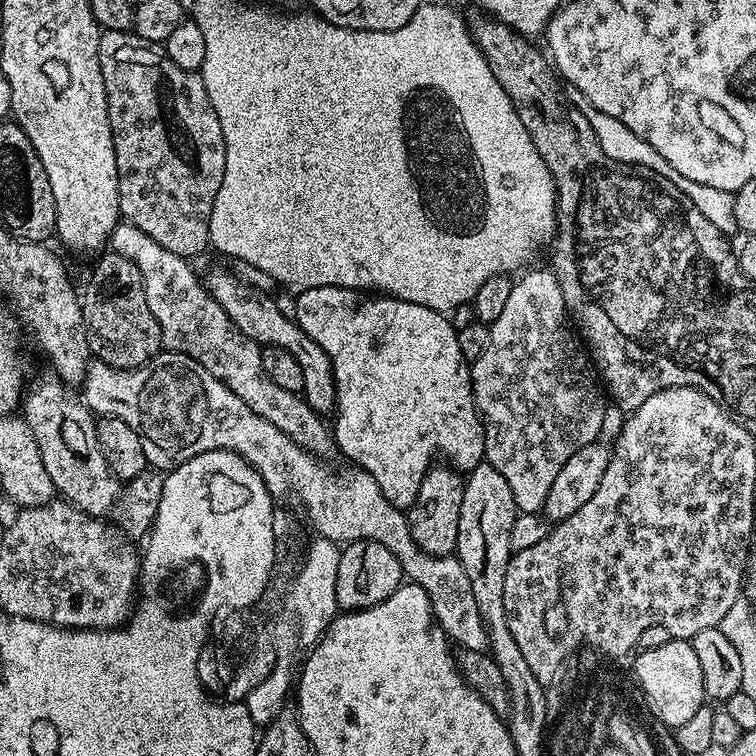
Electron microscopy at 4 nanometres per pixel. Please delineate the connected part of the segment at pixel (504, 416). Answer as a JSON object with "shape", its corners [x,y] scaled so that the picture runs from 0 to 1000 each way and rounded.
{"shape":[[[728,357],[697,360],[692,361],[694,365],[689,370],[684,369],[679,374],[669,406],[665,407],[660,421],[648,430],[648,458],[643,458],[643,463],[638,463],[638,468],[631,476],[623,478],[622,485],[630,540],[635,544],[636,556],[640,557],[640,608],[653,616],[659,622],[659,627],[664,627],[664,632],[669,632],[675,648],[680,648],[680,664],[688,677],[714,677],[722,664],[722,653],[728,653],[728,643],[733,638],[733,632],[738,632],[738,622],[743,622],[743,616],[749,616],[749,611],[754,611],[757,602],[765,595],[770,595],[770,590],[787,587],[794,582],[798,548],[802,546],[804,534],[800,515],[780,480],[779,467],[775,464],[774,456],[765,448],[763,440],[754,427],[751,410],[746,406],[743,384],[738,378],[738,368]]]}

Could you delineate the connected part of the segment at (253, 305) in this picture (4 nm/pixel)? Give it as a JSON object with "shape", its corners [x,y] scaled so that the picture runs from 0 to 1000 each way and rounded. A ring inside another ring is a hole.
{"shape":[[[307,365],[274,366],[272,380],[275,388],[304,415],[304,421],[323,442],[329,444],[345,458],[373,460],[385,467],[386,475],[394,479],[399,489],[402,507],[399,522],[417,545],[434,548],[444,538],[444,507],[442,489],[431,463],[421,452],[415,452],[403,442],[385,417],[381,418],[354,393],[353,385],[333,380],[327,369],[311,370]]]}

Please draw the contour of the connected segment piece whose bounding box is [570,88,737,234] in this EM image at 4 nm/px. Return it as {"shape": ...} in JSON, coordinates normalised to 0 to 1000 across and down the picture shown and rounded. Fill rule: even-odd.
{"shape":[[[757,116],[754,131],[761,143],[770,146],[770,151],[775,151],[775,161],[780,161],[780,172],[786,172],[786,177],[792,183],[802,209],[812,209],[812,214],[849,220],[854,225],[865,225],[865,230],[876,230],[876,235],[892,241],[897,246],[897,251],[902,251],[902,257],[907,257],[907,262],[913,262],[913,267],[918,267],[918,272],[923,272],[923,278],[929,278],[929,283],[934,283],[934,288],[939,288],[939,294],[944,294],[944,299],[950,299],[952,307],[968,310],[975,306],[974,284],[971,283],[974,266],[970,255],[960,251],[944,251],[939,246],[913,241],[913,235],[902,235],[902,230],[897,230],[897,225],[892,225],[886,220],[886,214],[881,214],[881,209],[876,209],[876,204],[870,204],[870,198],[865,198],[865,193],[860,193],[860,188],[844,183],[844,177],[839,177],[839,172],[833,172],[833,167],[817,161],[817,156],[807,156],[807,151],[796,151],[796,146],[791,146],[791,140],[786,140],[786,135],[780,135],[780,130],[775,130],[775,124],[770,124],[770,119]]]}

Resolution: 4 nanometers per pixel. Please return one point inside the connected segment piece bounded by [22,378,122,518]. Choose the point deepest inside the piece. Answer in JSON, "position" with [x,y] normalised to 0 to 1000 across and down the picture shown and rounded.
{"position":[85,563]}

